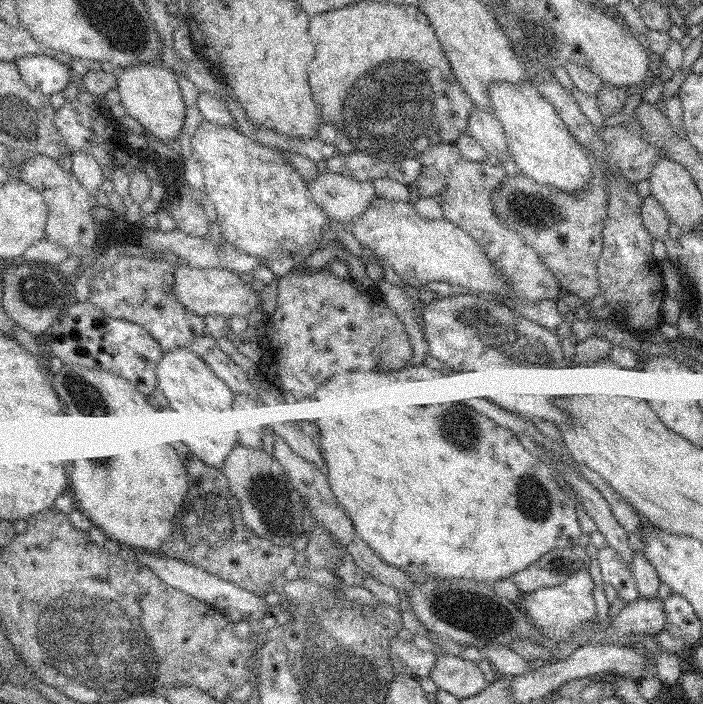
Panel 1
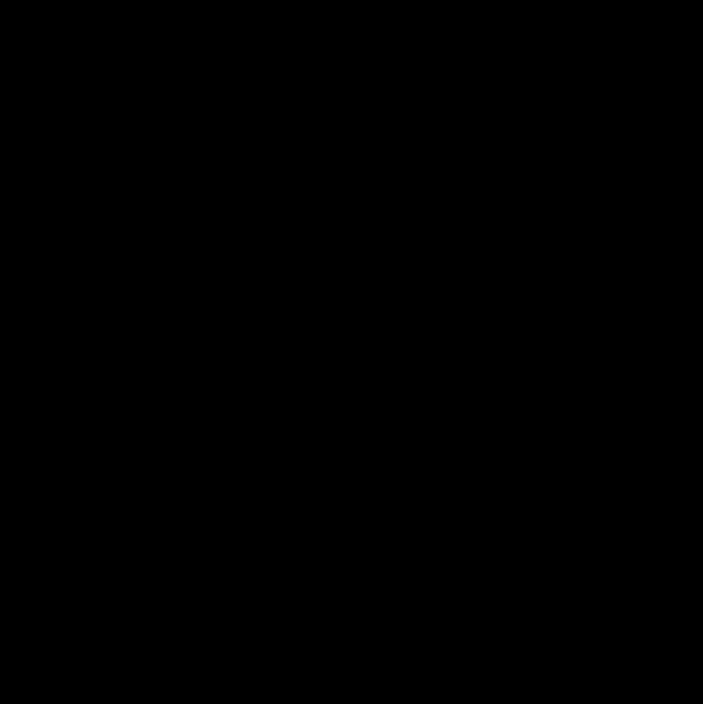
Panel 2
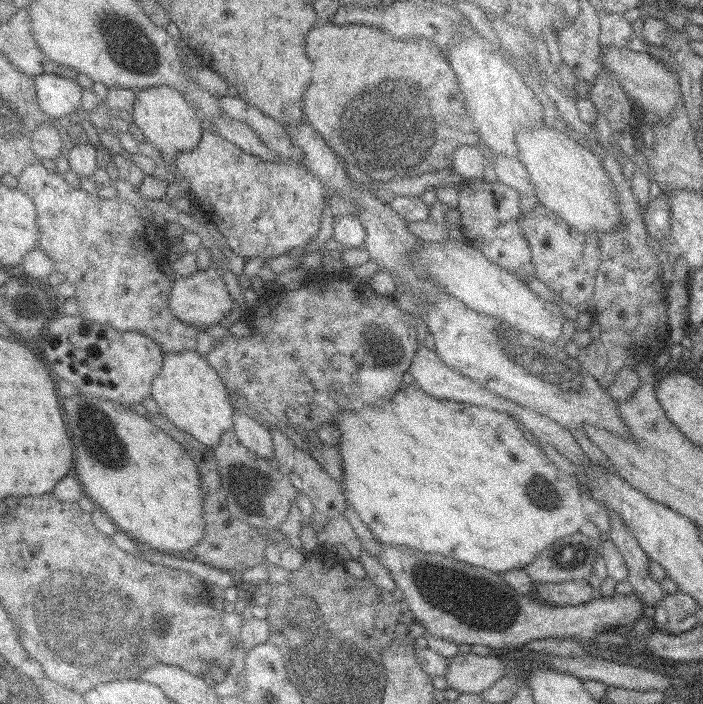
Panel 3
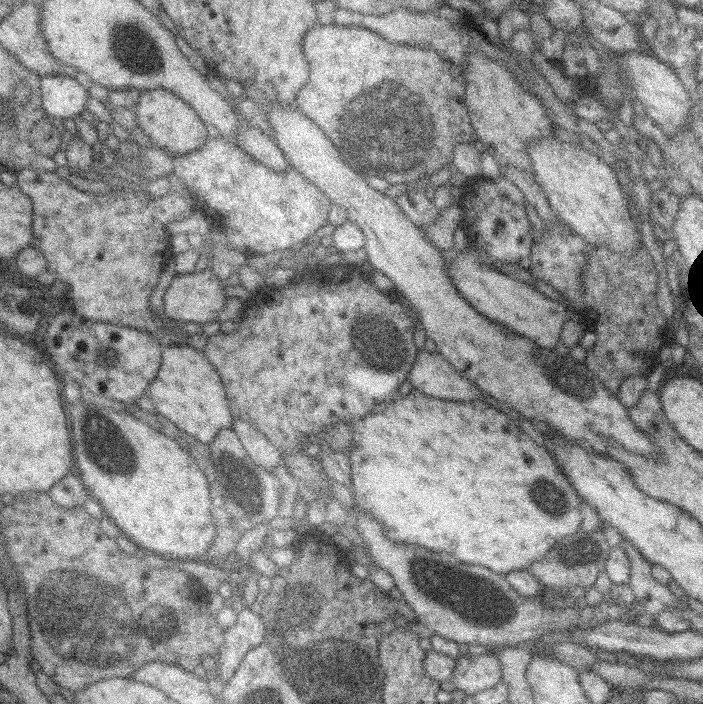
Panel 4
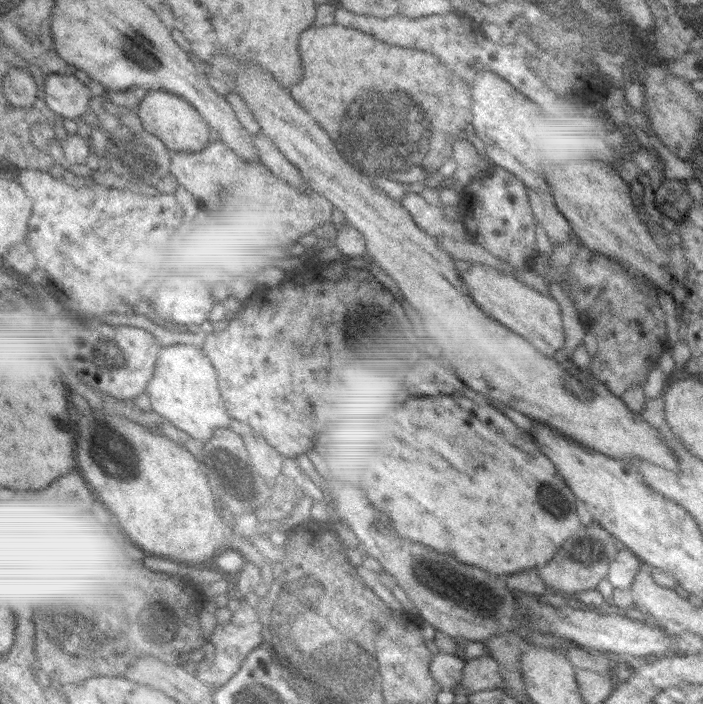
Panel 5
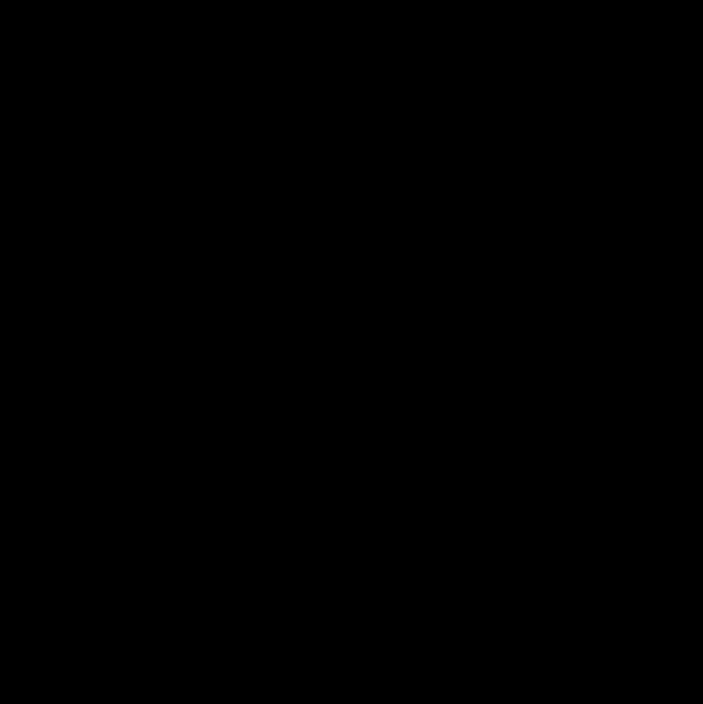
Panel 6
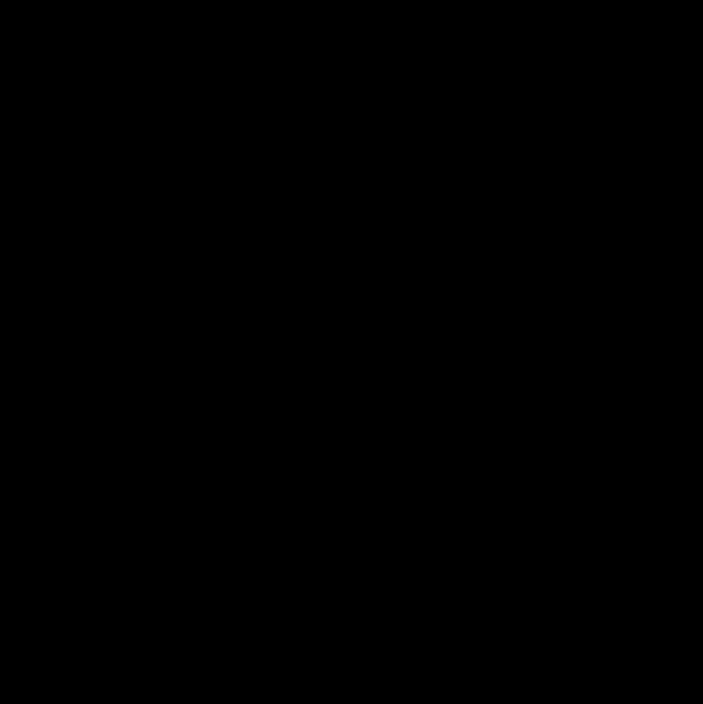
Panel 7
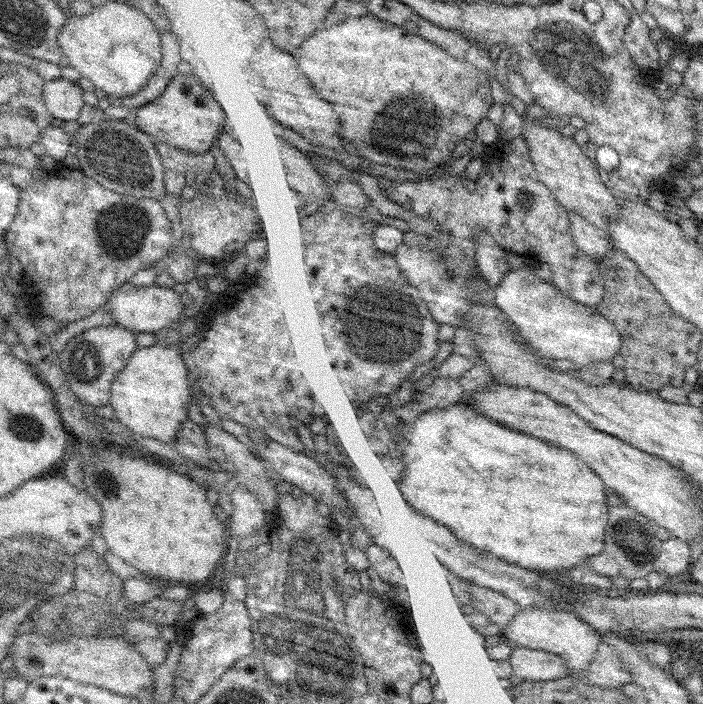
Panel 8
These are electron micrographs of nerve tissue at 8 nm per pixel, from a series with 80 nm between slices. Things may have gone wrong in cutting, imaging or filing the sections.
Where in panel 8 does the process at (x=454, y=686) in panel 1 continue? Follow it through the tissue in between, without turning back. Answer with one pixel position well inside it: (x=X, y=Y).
(x=529, y=664)

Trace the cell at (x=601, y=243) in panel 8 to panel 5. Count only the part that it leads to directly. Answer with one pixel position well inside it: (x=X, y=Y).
(x=544, y=207)

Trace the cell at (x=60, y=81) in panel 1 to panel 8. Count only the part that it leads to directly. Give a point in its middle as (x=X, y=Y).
(x=64, y=99)

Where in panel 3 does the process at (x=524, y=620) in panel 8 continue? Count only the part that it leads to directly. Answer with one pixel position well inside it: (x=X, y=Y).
(x=562, y=700)

